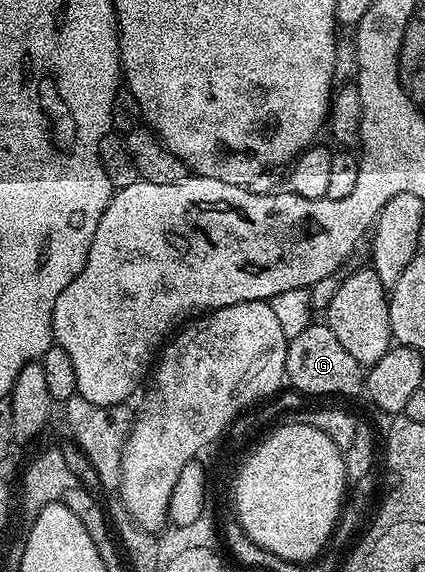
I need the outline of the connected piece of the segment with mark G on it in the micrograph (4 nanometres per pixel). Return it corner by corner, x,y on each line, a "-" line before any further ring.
310,322
298,336
289,340
285,377
288,386
302,396
308,395
357,395
362,394
366,372
363,364
355,361
342,343
331,333
328,323

